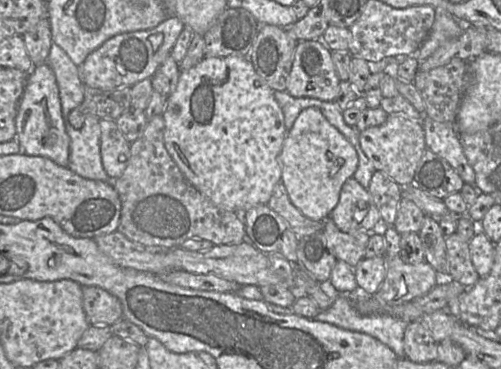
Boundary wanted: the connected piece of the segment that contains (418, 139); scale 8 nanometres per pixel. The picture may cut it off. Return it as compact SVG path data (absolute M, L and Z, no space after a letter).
M405 114L390 115L382 125L361 131L359 141L376 171L384 172L402 188L412 183L418 163L427 150L421 120L412 119Z

